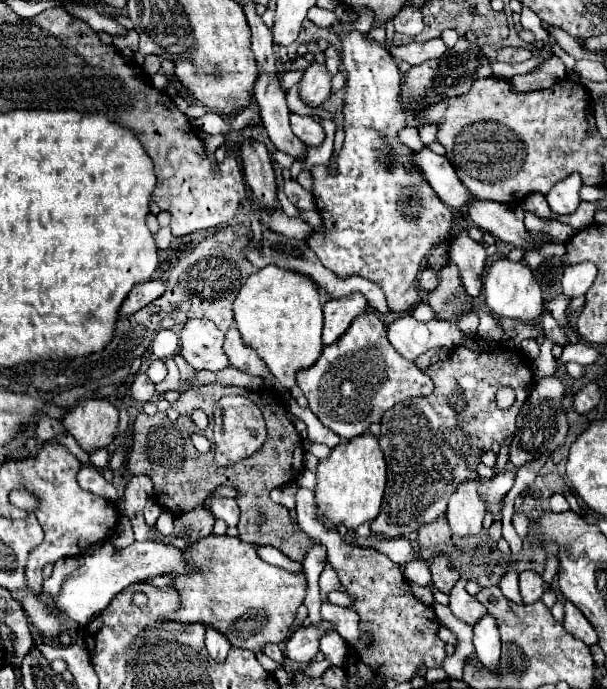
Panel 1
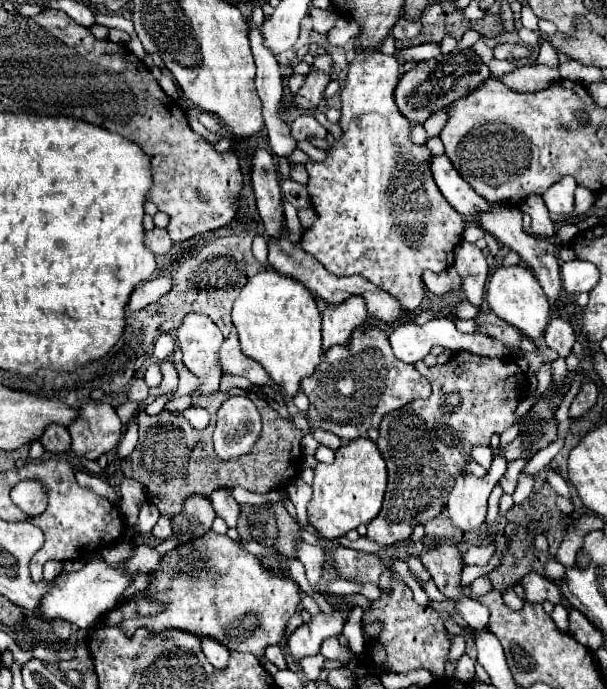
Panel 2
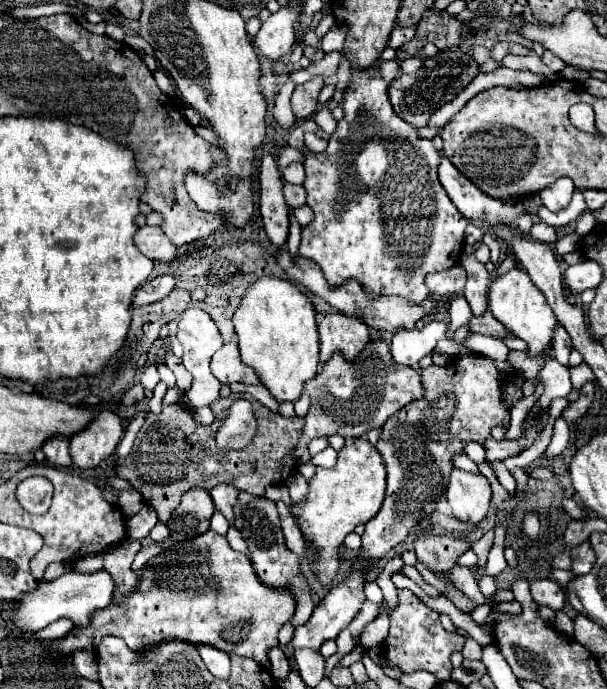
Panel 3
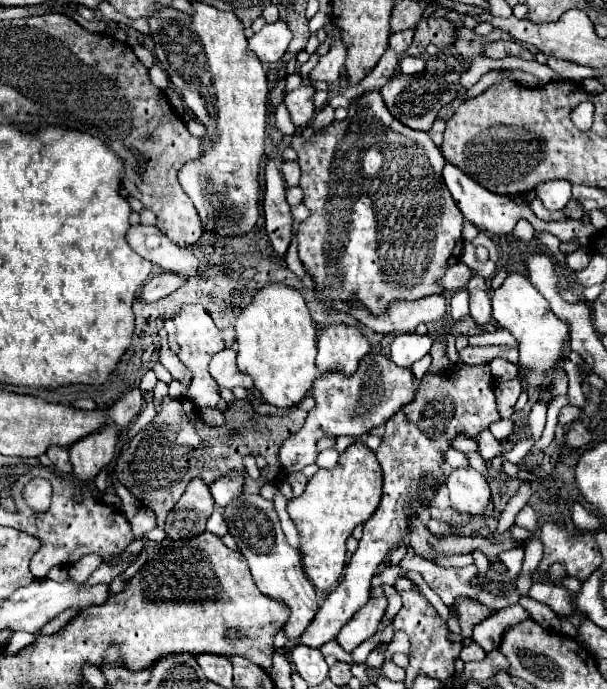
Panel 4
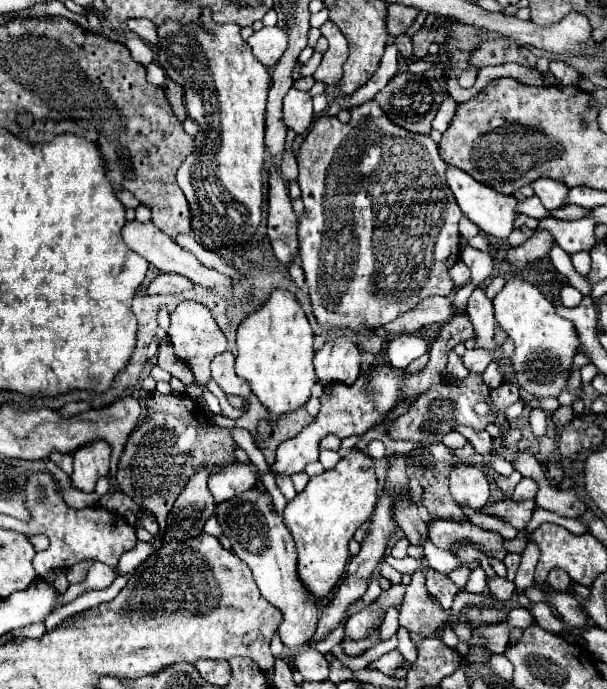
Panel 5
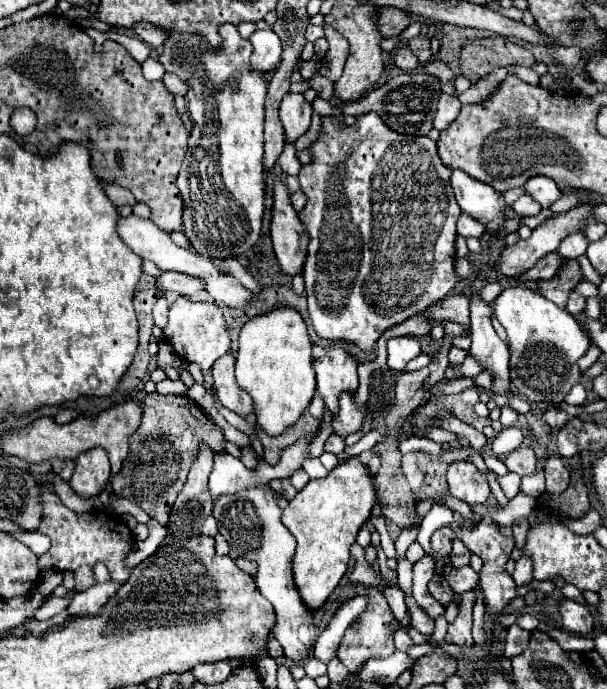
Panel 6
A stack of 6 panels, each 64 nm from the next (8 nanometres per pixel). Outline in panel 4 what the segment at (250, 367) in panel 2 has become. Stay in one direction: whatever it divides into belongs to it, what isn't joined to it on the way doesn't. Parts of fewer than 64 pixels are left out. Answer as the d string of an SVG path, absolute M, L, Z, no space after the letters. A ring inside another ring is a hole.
M224 348L222 352L218 352L212 362L210 362L210 374L212 378L218 382L220 388L236 388L242 386L246 390L252 388L252 380L250 376L242 374L236 368L236 350L234 348Z

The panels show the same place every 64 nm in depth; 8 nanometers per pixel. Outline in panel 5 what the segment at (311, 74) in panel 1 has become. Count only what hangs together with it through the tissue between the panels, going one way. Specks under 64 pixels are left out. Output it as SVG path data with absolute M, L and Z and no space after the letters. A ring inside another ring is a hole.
M292 88L284 96L284 124L296 134L304 134L314 122L312 98L308 92L300 92Z

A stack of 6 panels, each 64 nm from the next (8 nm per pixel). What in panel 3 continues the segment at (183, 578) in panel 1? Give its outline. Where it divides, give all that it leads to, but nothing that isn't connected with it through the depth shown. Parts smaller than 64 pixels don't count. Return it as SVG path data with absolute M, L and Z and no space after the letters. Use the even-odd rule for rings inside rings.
M212 530L182 542L166 538L162 546L164 550L140 570L140 582L132 596L126 596L120 604L112 602L110 606L106 606L106 610L94 610L94 614L90 616L90 626L74 626L72 632L62 640L50 642L48 650L42 656L52 660L72 658L78 650L92 652L104 636L118 636L130 650L140 654L166 640L178 640L190 642L194 646L206 644L224 650L226 654L254 658L260 666L268 668L268 650L278 646L278 630L294 616L296 604L292 594L288 590L272 590L268 586L262 586L258 576L254 574L250 558L242 552L232 550L226 538Z

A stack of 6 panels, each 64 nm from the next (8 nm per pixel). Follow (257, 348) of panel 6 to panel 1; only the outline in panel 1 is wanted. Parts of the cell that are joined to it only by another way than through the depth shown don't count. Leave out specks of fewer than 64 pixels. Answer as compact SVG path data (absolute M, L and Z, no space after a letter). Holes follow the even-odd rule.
M266 266L252 274L234 300L234 322L242 342L256 350L274 378L286 388L296 386L296 372L310 368L322 354L322 306L310 278Z

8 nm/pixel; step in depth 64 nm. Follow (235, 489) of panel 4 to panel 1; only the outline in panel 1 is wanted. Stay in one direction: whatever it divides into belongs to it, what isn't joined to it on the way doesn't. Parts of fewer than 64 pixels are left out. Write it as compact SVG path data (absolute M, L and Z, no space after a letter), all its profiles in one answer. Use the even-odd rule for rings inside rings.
M214 496L212 502L210 502L210 510L214 512L216 518L224 520L228 526L236 526L238 524L238 504L234 498L218 498Z

